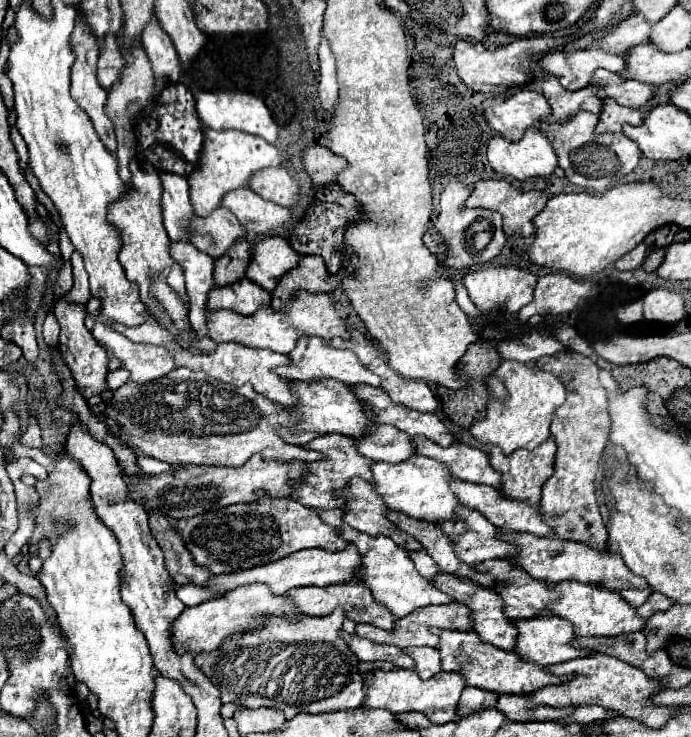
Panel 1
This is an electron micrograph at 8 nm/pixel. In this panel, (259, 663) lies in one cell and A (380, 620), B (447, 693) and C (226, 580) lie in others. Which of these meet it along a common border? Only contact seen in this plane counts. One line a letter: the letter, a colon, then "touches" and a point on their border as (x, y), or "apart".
A: touches (327, 614)
B: touches (364, 692)
C: apart

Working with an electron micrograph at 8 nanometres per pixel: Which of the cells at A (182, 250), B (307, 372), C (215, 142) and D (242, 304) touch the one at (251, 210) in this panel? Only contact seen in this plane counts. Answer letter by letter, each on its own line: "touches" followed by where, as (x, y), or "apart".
A: apart
B: apart
C: touches (230, 192)
D: apart

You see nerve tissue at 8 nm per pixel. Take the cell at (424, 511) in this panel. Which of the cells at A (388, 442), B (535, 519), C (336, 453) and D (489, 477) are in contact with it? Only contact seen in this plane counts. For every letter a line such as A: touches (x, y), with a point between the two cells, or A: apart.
A: touches (395, 462)
B: touches (453, 492)
C: touches (371, 471)
D: touches (437, 461)

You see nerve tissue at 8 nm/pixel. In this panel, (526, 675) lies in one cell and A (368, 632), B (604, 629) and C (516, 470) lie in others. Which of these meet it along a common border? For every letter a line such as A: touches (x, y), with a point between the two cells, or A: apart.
A: touches (446, 628)
B: apart
C: apart

